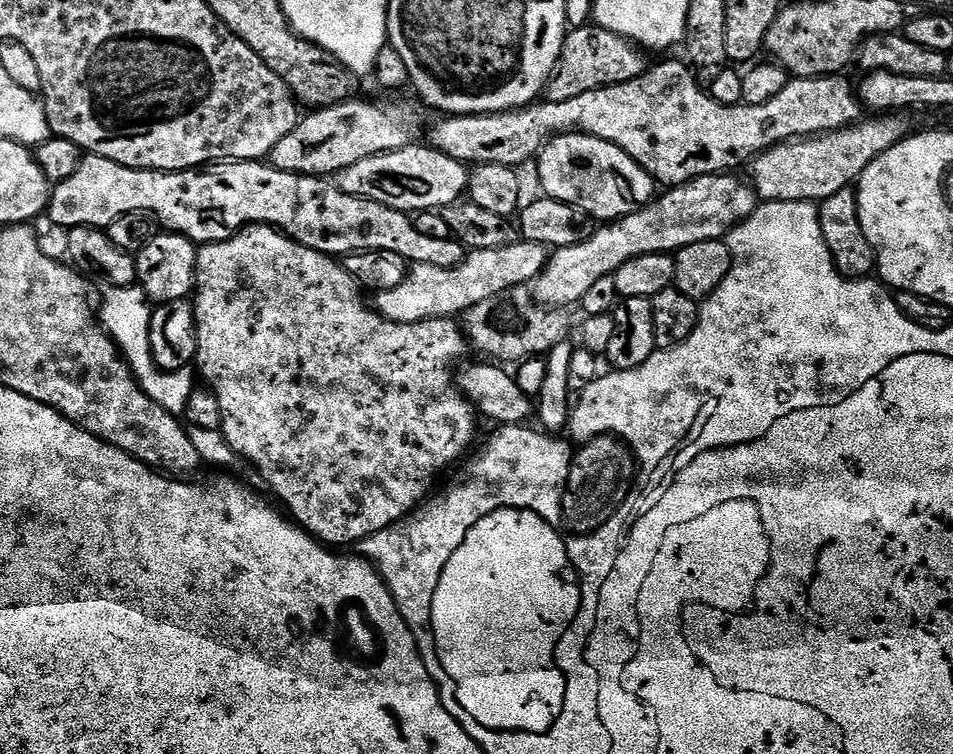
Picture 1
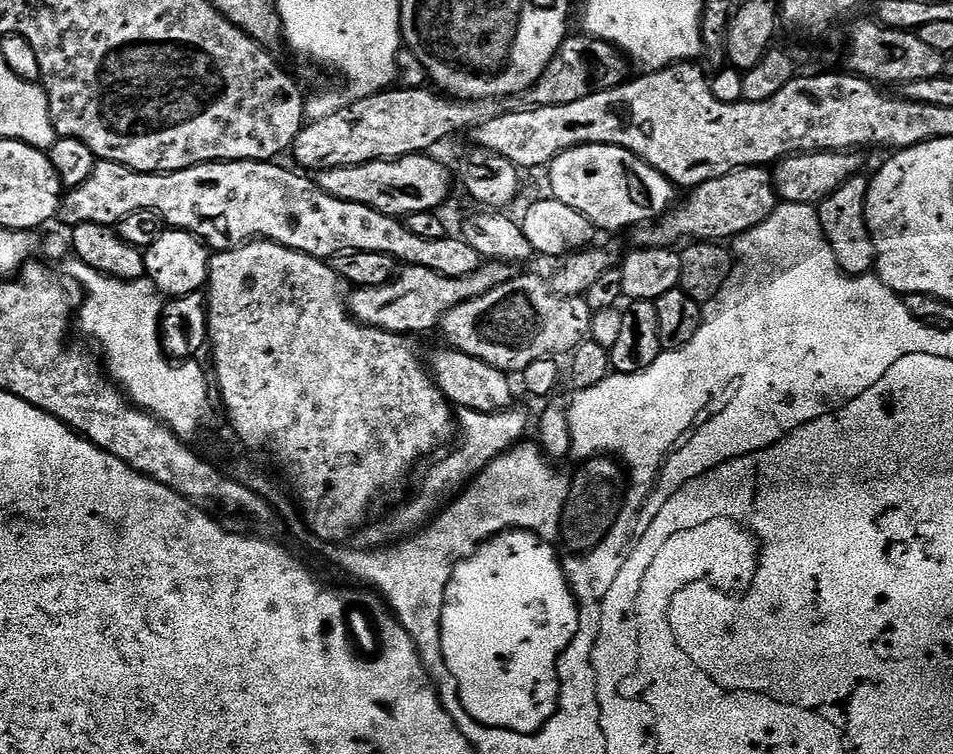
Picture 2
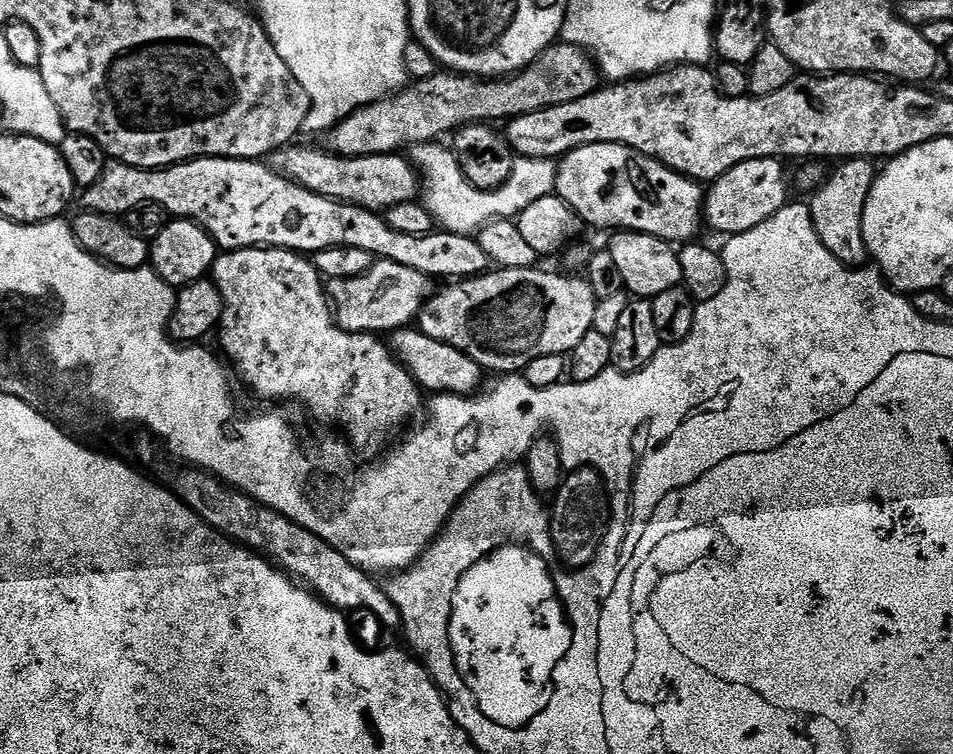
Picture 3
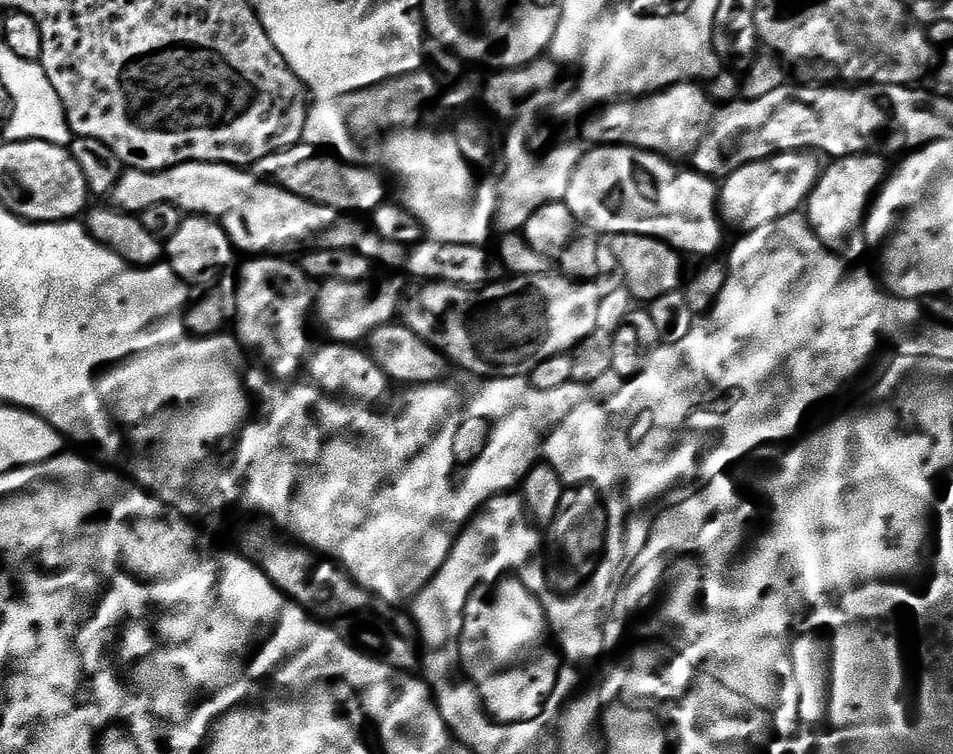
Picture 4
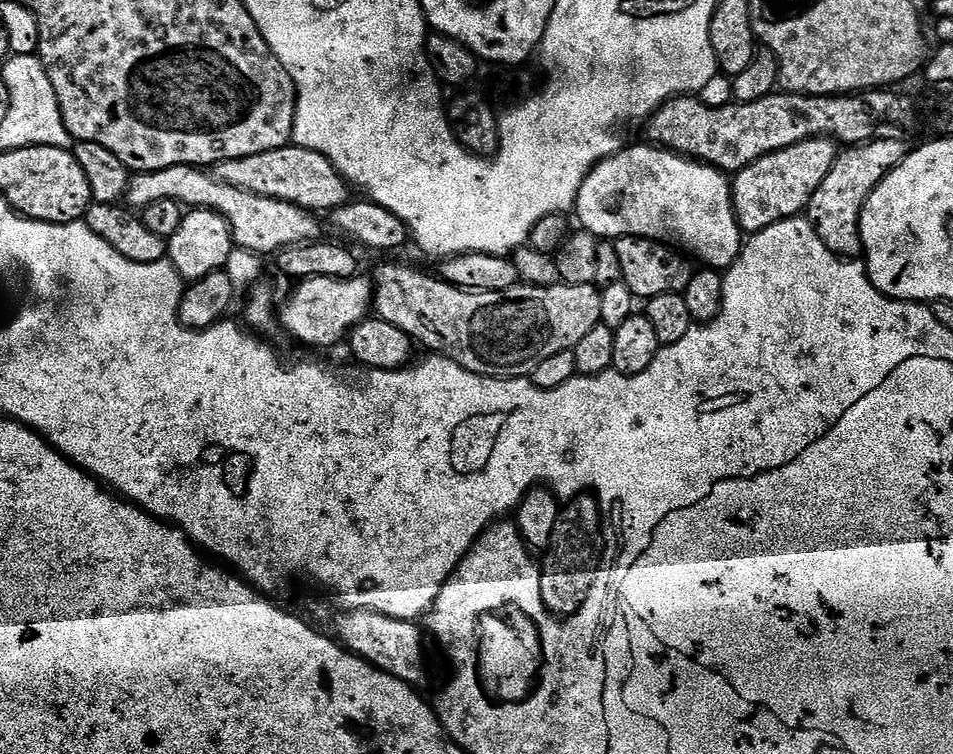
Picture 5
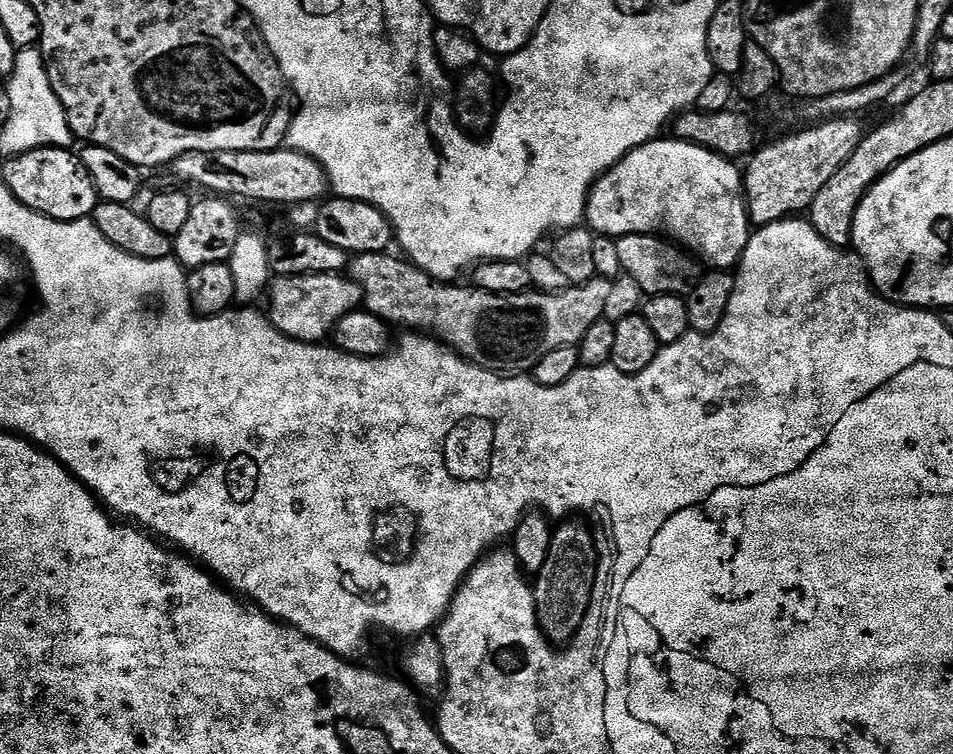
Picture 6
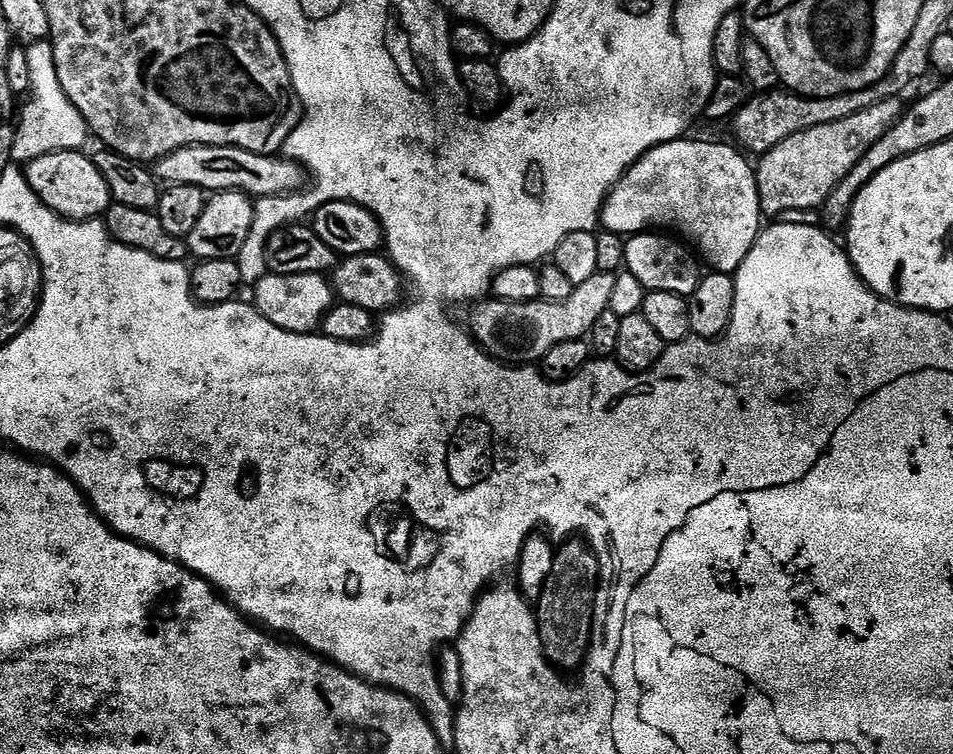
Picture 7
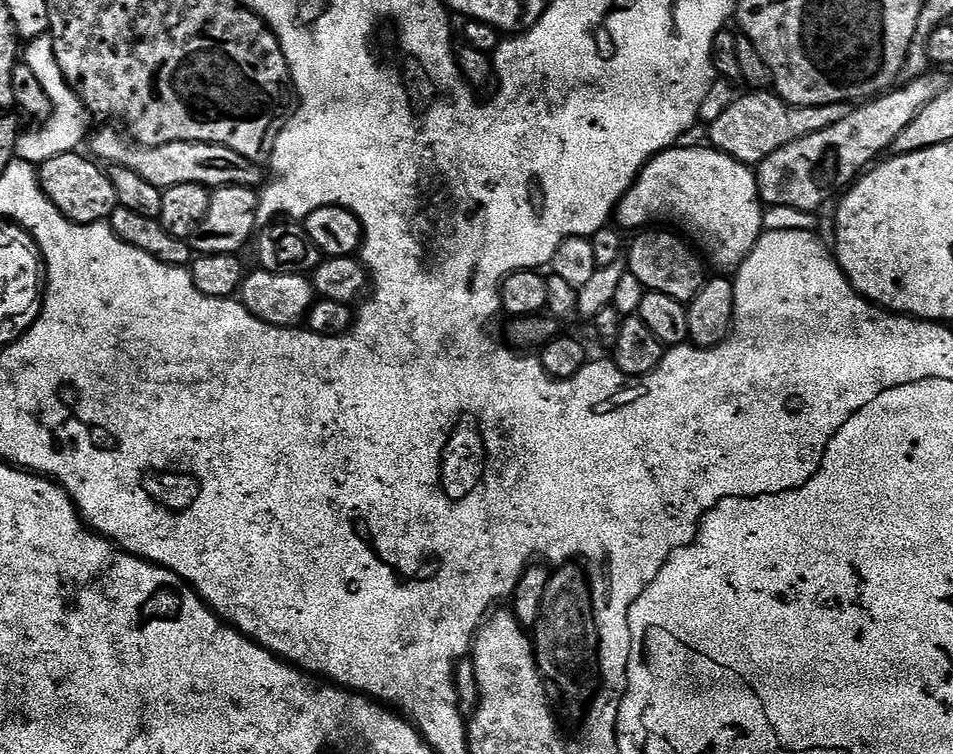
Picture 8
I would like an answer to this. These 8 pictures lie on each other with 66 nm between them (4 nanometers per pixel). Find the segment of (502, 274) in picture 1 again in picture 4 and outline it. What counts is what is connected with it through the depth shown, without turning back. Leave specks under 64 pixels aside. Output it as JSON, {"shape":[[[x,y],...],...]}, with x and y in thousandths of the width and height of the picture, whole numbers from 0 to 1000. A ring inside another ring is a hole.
{"shape":[[[341,371],[339,375],[335,378],[334,386],[331,389],[329,393],[329,419],[336,423],[336,430],[338,434],[344,439],[343,450],[345,452],[352,454],[354,456],[367,456],[370,459],[377,458],[379,452],[389,443],[389,440],[396,435],[397,432],[401,432],[402,430],[409,430],[412,428],[417,423],[418,419],[418,410],[421,407],[422,403],[422,387],[420,393],[420,377],[416,371],[399,371],[396,377],[390,377],[391,374],[383,374],[377,371],[376,374],[355,374],[354,371]]]}

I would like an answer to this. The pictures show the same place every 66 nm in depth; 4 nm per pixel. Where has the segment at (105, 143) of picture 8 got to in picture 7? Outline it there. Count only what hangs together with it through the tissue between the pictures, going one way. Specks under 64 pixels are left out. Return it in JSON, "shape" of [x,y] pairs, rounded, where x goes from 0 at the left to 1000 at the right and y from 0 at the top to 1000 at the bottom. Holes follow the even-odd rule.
{"shape":[[[201,191],[197,196],[183,199],[170,211],[163,214],[162,232],[165,240],[171,241],[173,245],[208,247],[218,257],[256,255],[265,263],[272,263],[272,260],[293,263],[312,253],[320,243],[321,224],[318,218],[313,218],[294,204],[276,207],[267,204],[262,199],[242,196],[241,194]]]}

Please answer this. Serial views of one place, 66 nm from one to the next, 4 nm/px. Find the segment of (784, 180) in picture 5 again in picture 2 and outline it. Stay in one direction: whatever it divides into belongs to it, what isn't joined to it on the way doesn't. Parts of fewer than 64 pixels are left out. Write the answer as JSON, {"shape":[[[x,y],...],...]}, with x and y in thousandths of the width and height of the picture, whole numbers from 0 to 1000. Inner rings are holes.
{"shape":[[[802,220],[775,223],[745,241],[737,241],[721,260],[719,271],[710,269],[692,292],[671,298],[662,309],[664,325],[667,329],[705,329],[712,318],[764,321],[795,300],[816,273],[811,229]]]}

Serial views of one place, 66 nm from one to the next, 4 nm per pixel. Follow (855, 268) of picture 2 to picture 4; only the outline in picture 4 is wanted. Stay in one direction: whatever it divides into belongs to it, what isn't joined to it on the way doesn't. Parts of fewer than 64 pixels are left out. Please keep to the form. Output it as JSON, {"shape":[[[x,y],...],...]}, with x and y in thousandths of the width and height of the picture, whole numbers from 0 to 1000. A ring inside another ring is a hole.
{"shape":[[[906,202],[895,207],[884,207],[861,227],[854,252],[848,259],[846,290],[854,310],[881,345],[902,347],[913,334],[911,313],[907,309],[907,294],[911,277],[934,232],[934,221],[922,202]]]}

